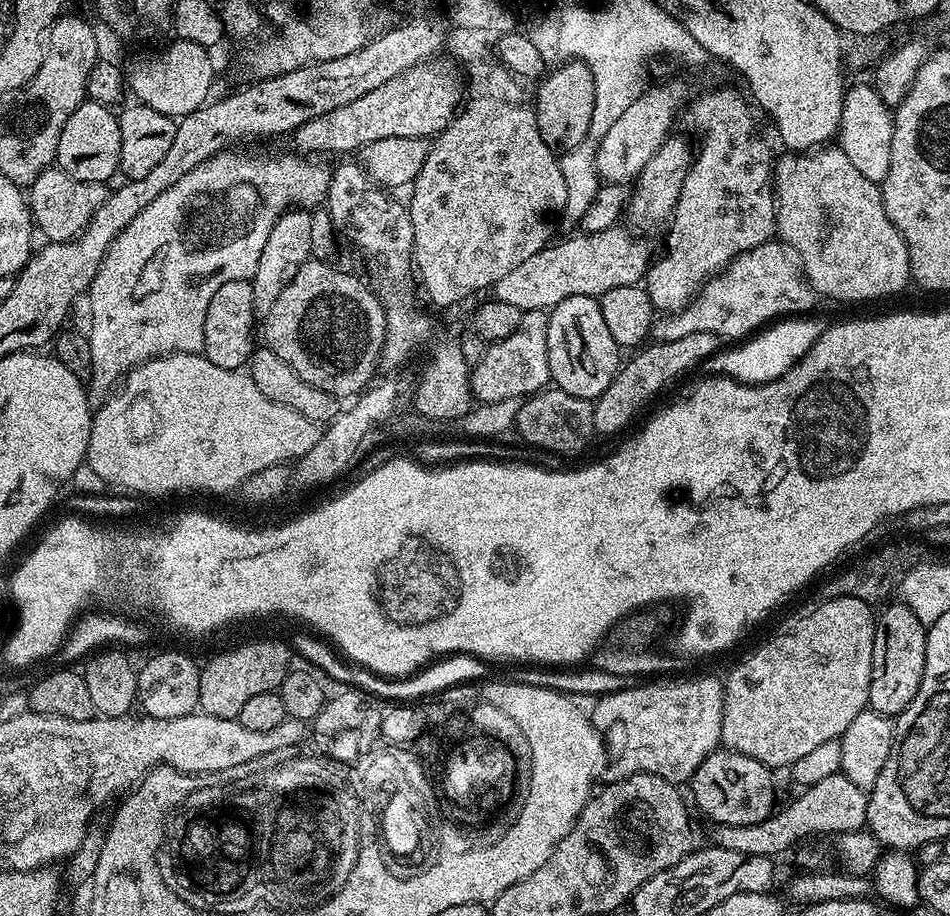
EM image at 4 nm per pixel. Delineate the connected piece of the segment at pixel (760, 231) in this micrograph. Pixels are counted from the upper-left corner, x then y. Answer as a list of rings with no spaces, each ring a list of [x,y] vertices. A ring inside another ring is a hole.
[[[716,88],[713,92],[702,93],[688,108],[689,126],[704,132],[704,137],[700,140],[700,148],[698,144],[695,149],[686,182],[682,182],[680,197],[667,225],[668,241],[664,244],[664,253],[653,259],[646,277],[650,302],[657,313],[680,312],[707,281],[728,267],[735,256],[777,235],[774,155],[767,142],[756,137],[756,120],[748,109],[749,101],[745,100],[732,88]]]

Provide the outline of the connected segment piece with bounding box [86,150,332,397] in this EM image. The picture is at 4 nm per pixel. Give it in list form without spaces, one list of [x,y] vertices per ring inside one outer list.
[[[236,150],[219,152],[217,156],[212,156],[198,166],[194,166],[188,174],[182,174],[182,178],[178,178],[178,182],[174,182],[172,186],[162,190],[162,194],[158,194],[156,198],[150,201],[126,226],[126,230],[122,230],[122,234],[118,234],[118,238],[114,238],[114,242],[108,247],[108,252],[102,258],[102,266],[98,266],[98,274],[94,274],[94,282],[86,293],[88,312],[92,315],[92,325],[86,328],[86,335],[90,344],[91,357],[93,358],[93,370],[90,379],[90,392],[93,397],[100,395],[100,397],[103,397],[129,368],[135,368],[137,364],[141,364],[144,360],[151,360],[154,356],[163,356],[169,352],[203,353],[204,337],[202,329],[206,318],[206,310],[208,309],[208,298],[216,293],[218,286],[222,286],[231,280],[251,281],[255,274],[255,268],[258,266],[258,260],[262,255],[263,247],[266,245],[266,240],[270,237],[270,230],[285,209],[289,206],[299,206],[301,209],[312,210],[315,204],[323,205],[325,203],[328,195],[328,183],[332,177],[329,165],[311,164],[308,161],[311,159],[300,154],[276,157],[255,156],[252,152],[232,151]]]

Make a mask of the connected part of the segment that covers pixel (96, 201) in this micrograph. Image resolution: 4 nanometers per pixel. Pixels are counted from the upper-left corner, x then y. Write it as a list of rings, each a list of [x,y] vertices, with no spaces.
[[[59,166],[47,168],[27,189],[28,210],[32,214],[32,223],[45,237],[45,241],[57,244],[81,236],[84,228],[94,218],[94,212],[102,202],[106,202],[110,188],[107,183],[82,182],[63,172]]]

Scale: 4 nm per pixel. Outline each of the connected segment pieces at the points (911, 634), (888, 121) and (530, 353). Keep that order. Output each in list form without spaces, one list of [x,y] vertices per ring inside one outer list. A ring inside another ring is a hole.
[[[903,602],[889,603],[879,613],[874,634],[872,677],[868,691],[868,708],[889,718],[895,718],[910,706],[926,666],[926,626]]]
[[[869,83],[852,85],[845,91],[840,131],[838,136],[839,147],[842,148],[850,164],[863,177],[880,184],[889,172],[890,149],[893,142],[892,112],[889,105],[884,104],[875,87]]]
[[[543,308],[521,315],[518,330],[510,338],[493,340],[484,352],[482,362],[471,369],[472,395],[477,401],[520,400],[531,398],[550,384],[550,358],[546,350],[548,312]]]

